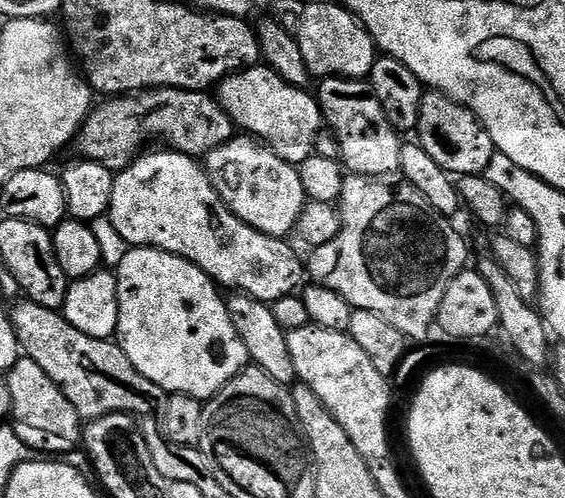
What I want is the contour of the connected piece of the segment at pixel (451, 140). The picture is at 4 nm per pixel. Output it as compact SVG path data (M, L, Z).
M439 90L425 91L422 98L418 143L424 147L426 154L430 154L430 158L434 158L434 162L438 162L438 166L442 166L442 170L453 177L481 175L490 166L490 158L497 154L494 142L480 119L465 104L451 100Z

